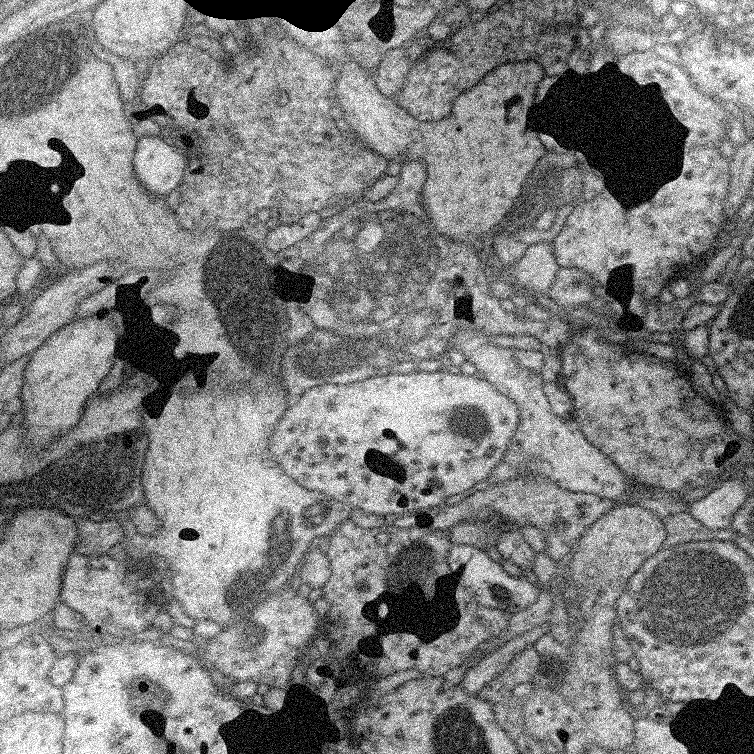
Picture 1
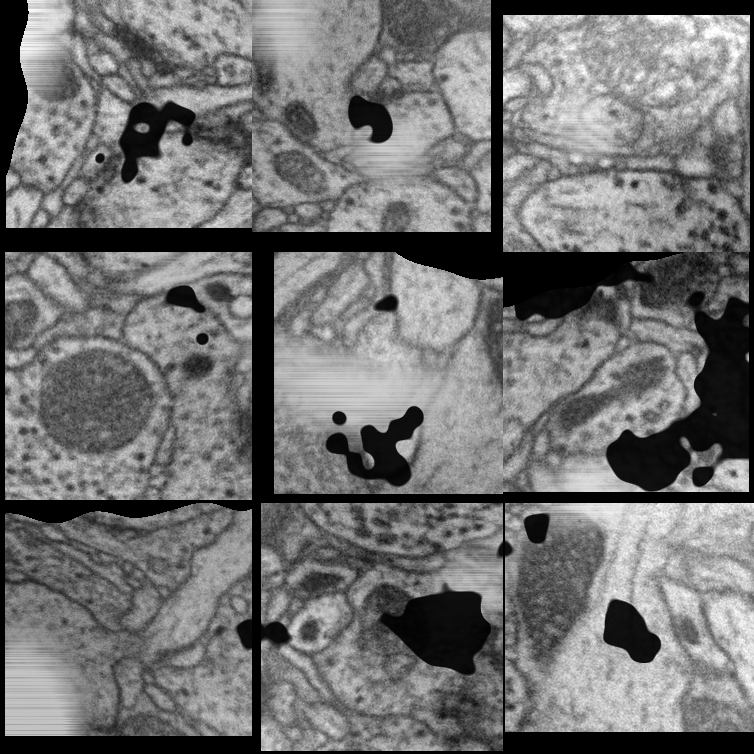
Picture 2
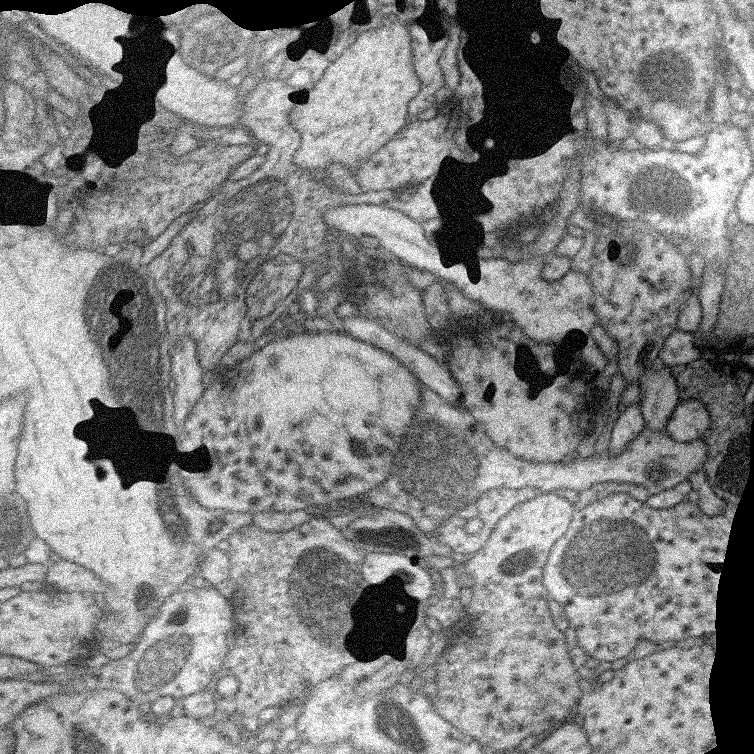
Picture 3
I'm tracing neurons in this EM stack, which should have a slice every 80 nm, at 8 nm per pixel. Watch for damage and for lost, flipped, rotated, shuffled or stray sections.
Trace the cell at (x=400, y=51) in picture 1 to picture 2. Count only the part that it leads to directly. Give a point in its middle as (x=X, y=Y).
(x=145, y=600)

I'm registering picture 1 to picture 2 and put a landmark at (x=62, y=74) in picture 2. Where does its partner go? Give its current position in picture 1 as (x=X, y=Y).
(x=749, y=308)

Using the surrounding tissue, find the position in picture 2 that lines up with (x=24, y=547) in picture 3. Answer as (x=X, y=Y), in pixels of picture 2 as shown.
(x=395, y=40)

